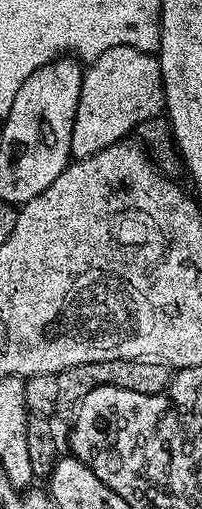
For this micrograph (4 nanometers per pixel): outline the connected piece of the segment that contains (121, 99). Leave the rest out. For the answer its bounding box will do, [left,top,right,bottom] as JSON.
[70,46,165,160]

